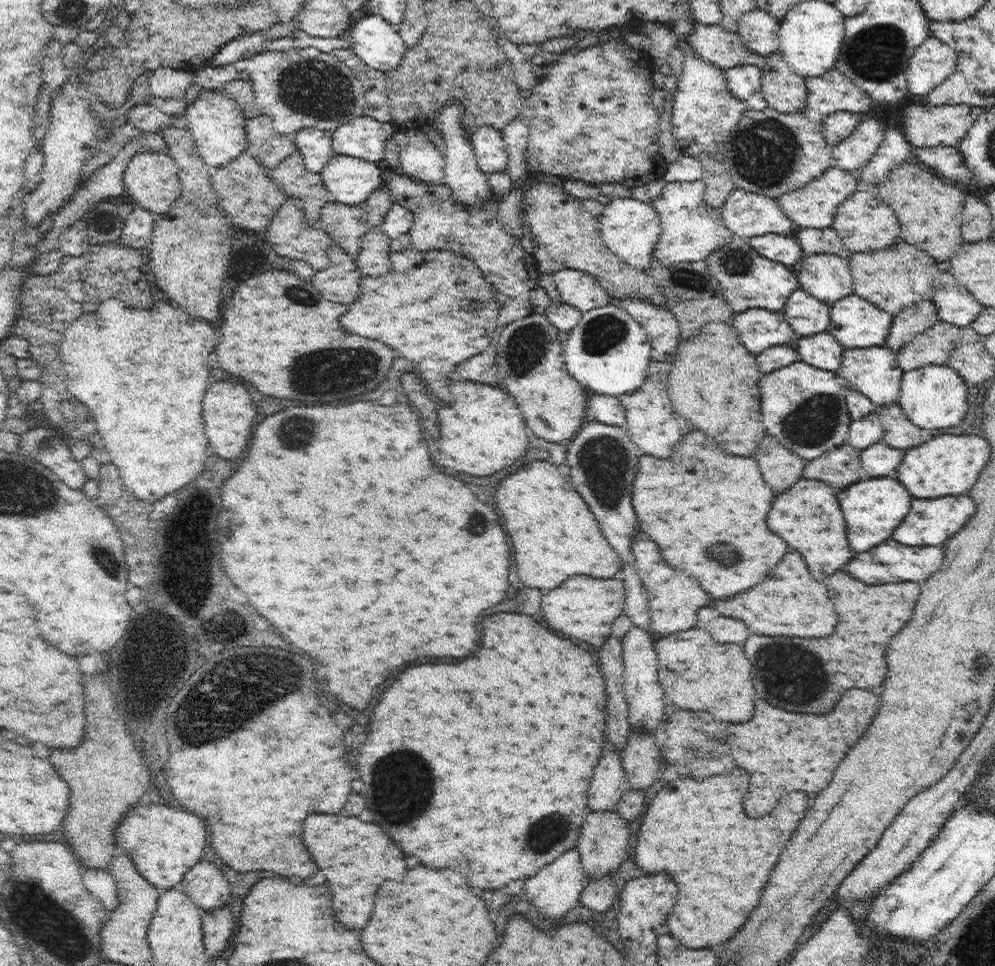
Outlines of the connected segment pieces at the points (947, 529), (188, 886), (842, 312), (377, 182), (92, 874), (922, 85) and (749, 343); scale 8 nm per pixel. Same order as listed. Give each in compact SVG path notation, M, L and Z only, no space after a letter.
M942 496L942 498L932 498L932 500L914 498L906 520L896 528L892 538L906 546L922 546L922 544L938 546L946 542L948 538L952 538L958 530L962 530L962 526L968 524L974 512L976 512L976 504L970 496Z
M200 862L192 866L178 887L197 904L202 912L216 910L228 904L230 888L220 868L210 862Z
M854 293L837 300L830 308L831 318L827 331L844 348L868 348L886 343L894 317L890 313Z
M334 154L320 170L329 200L360 205L376 188L384 185L380 179L382 167L361 158Z
M82 868L82 880L90 895L100 901L108 910L118 906L117 884L108 869Z
M931 35L911 56L906 71L910 94L924 96L940 86L957 65L955 48Z
M750 308L736 313L732 323L738 331L739 340L755 356L773 346L789 345L796 336L784 311Z

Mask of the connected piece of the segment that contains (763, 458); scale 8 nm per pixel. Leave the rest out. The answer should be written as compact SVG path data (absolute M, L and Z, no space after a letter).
M764 436L758 452L758 460L760 460L760 470L766 484L776 492L792 488L802 478L806 461L790 452L774 436L770 438Z

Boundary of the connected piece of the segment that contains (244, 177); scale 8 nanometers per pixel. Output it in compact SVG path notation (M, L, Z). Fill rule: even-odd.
M247 151L234 161L218 167L211 182L214 182L212 188L218 197L218 204L225 218L228 218L228 223L246 226L250 230L266 230L274 214L278 212L278 208L288 198L269 177L267 169Z

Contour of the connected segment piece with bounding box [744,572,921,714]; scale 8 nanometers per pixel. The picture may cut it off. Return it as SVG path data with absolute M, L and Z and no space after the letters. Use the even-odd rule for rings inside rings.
M834 572L828 578L828 594L838 612L838 626L832 636L802 640L754 634L746 640L744 652L752 662L756 696L790 712L824 714L838 704L842 690L882 684L888 672L886 648L892 636L910 622L920 589L917 582L909 581L872 586L850 578L848 572Z

